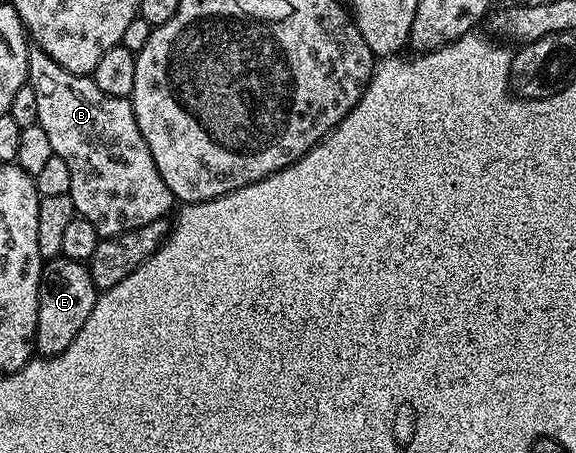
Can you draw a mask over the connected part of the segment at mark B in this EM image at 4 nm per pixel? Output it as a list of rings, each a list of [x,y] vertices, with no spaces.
[[[38,48],[27,51],[27,85],[37,92],[37,124],[45,128],[49,144],[53,144],[53,152],[61,156],[69,167],[70,196],[78,217],[89,220],[104,238],[168,217],[167,209],[173,205],[173,199],[169,188],[165,188],[165,180],[161,180],[161,172],[157,172],[157,164],[153,164],[153,156],[149,152],[149,144],[145,144],[145,136],[141,136],[141,128],[137,128],[130,98],[101,92],[94,77],[61,68],[61,64]]]

